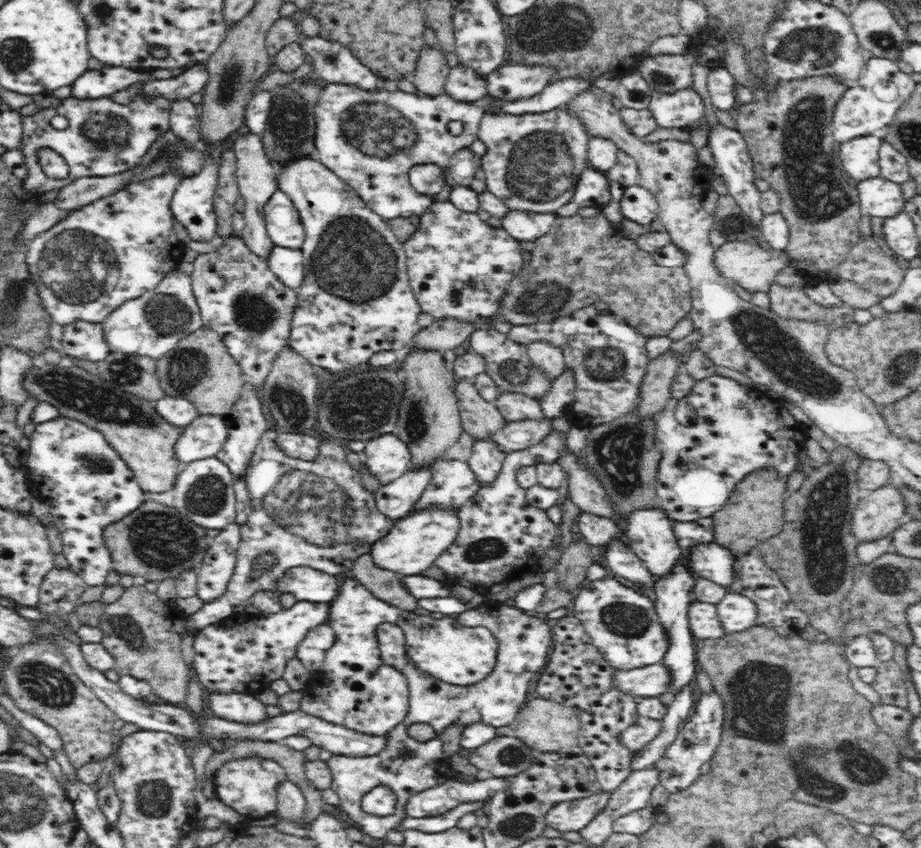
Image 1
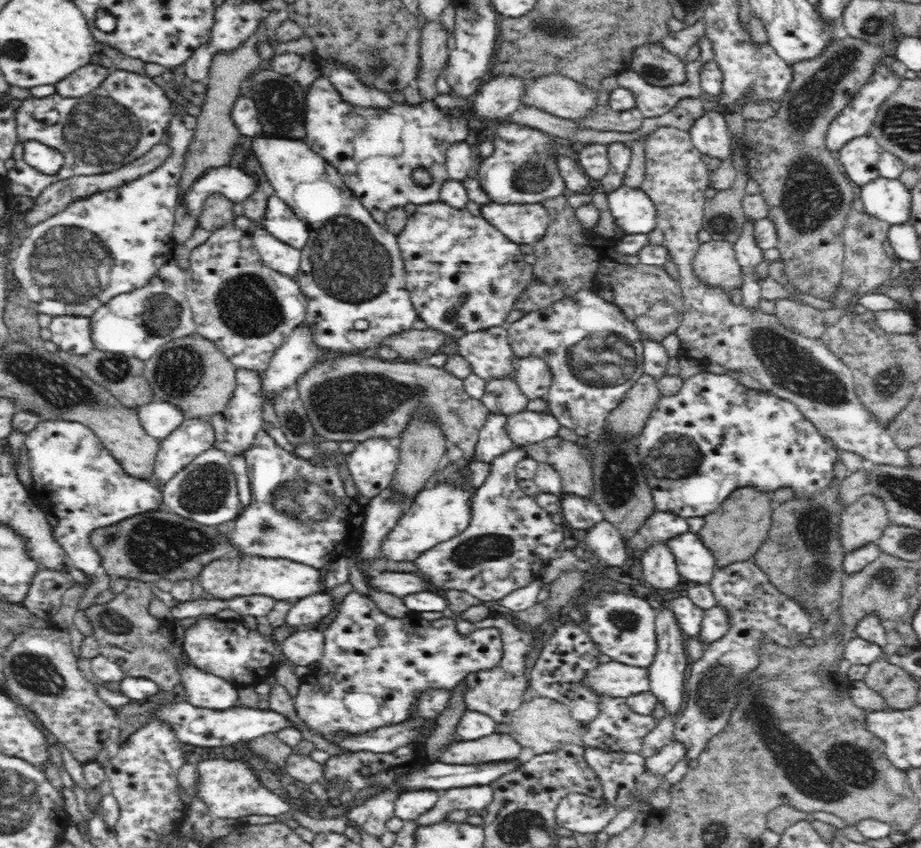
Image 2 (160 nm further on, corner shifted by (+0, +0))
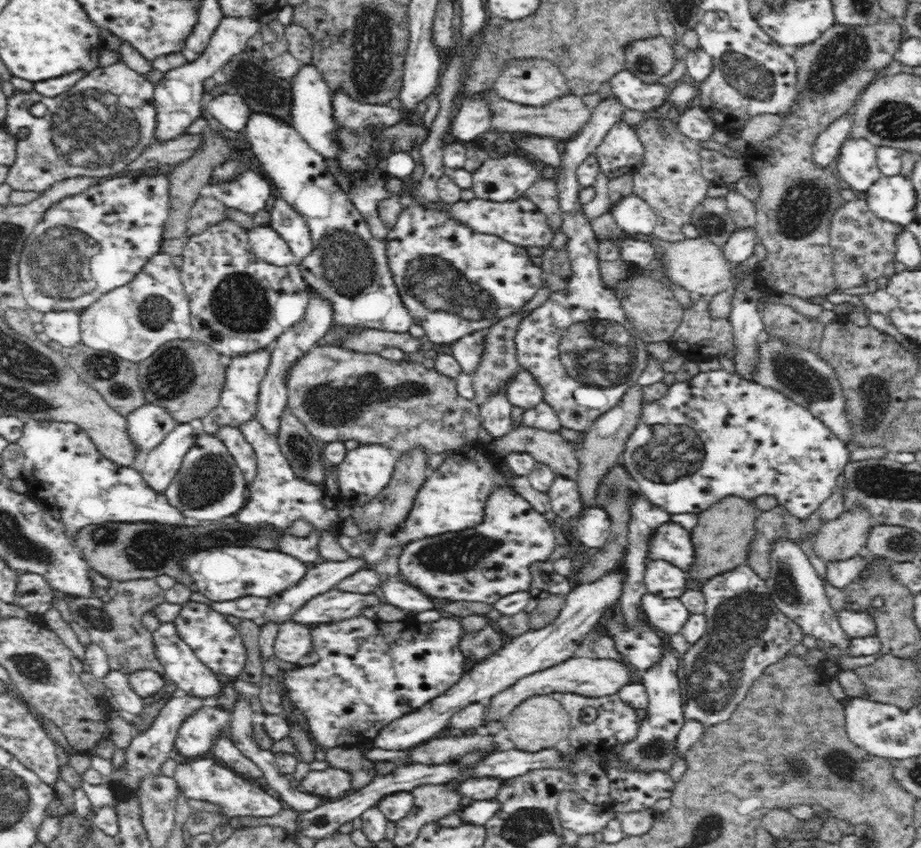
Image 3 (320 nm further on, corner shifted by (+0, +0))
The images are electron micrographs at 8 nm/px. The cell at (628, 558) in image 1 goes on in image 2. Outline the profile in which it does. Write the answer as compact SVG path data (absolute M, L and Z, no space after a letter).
M608 521L597 523L590 531L584 532L585 544L607 566L626 566L626 544L617 529Z

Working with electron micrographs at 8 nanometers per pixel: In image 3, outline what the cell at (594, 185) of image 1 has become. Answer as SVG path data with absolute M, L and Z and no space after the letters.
M530 133L514 134L518 150L528 152L533 158L545 162L549 166L560 166L563 161L563 155L558 152L558 140L554 137L532 135Z

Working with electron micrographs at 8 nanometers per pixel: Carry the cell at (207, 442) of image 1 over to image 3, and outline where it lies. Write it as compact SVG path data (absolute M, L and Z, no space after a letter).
M189 423L179 424L156 448L146 453L144 468L139 473L149 488L165 494L180 470L186 450L194 444L196 434Z

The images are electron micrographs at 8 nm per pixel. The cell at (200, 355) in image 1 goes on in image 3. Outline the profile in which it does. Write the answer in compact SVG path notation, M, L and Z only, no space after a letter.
M194 338L163 344L152 356L138 363L139 383L146 403L163 406L178 425L194 418L203 419L218 406L223 391L227 367L220 361L220 355L210 345Z

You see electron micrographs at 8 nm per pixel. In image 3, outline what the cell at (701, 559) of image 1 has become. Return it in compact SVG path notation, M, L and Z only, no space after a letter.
M672 521L661 526L651 535L652 544L648 544L649 561L666 560L685 572L695 563L695 548L692 548L691 532Z

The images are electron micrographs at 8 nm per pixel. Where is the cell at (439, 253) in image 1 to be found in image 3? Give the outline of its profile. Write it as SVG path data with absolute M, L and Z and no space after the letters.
M412 204L405 208L387 232L385 240L392 279L413 323L425 330L427 345L453 343L463 336L490 328L498 320L521 310L543 286L540 267L530 261L524 247L502 240L499 236L476 232L456 221L442 205Z

